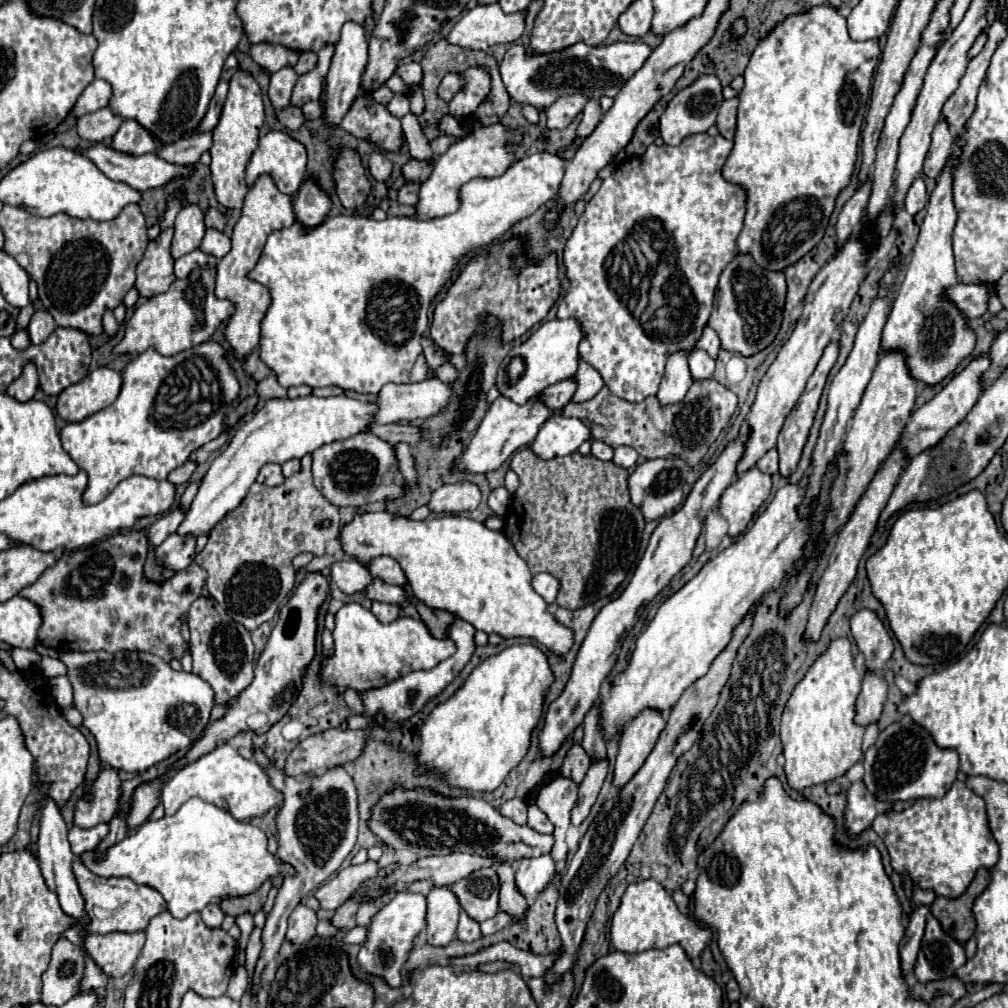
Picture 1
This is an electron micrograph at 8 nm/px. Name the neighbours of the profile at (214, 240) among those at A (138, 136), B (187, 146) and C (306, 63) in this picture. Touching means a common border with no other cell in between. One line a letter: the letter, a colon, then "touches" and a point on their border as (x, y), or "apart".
A: apart
B: apart
C: apart

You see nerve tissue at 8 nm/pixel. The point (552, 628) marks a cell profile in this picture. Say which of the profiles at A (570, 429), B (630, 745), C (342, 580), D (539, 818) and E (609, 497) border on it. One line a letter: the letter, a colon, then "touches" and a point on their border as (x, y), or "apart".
A: apart
B: apart
C: touches (359, 561)
D: apart
E: touches (517, 551)

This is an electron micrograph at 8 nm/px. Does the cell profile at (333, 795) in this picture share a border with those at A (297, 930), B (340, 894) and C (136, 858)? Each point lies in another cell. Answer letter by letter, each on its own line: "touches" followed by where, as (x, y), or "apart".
A: touches (289, 917)
B: touches (326, 880)
C: touches (289, 864)

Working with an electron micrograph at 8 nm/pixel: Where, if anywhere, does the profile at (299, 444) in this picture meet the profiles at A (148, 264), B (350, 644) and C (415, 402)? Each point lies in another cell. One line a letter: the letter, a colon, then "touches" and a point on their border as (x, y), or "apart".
A: apart
B: apart
C: touches (374, 412)

